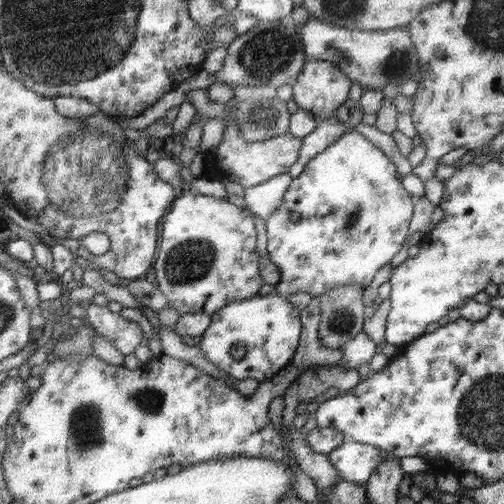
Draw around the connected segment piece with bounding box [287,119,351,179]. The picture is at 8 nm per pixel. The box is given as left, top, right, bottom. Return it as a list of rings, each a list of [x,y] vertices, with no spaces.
[[[325,120],[318,123],[316,130],[312,131],[308,136],[303,138],[302,150],[300,150],[299,162],[294,163],[287,173],[292,179],[298,178],[304,167],[312,158],[324,151],[334,141],[338,140],[344,132],[351,127],[340,123],[338,120]]]

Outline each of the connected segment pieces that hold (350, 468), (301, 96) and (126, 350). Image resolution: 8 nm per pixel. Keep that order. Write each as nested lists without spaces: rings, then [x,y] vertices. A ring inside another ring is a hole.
[[[349,439],[327,455],[330,463],[339,472],[339,478],[356,482],[359,485],[364,485],[376,472],[376,466],[388,460],[382,457],[381,448]]]
[[[306,60],[292,86],[292,99],[316,118],[328,118],[346,102],[350,86],[351,77],[339,66],[325,60]]]
[[[93,302],[84,309],[86,322],[89,323],[98,335],[108,338],[112,345],[124,355],[134,355],[138,345],[143,344],[144,333],[137,322],[132,322],[112,312],[106,306],[99,306]]]

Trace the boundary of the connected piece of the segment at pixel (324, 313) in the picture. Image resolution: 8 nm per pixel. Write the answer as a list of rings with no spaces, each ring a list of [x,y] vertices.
[[[344,286],[316,298],[321,308],[318,337],[326,347],[338,349],[362,331],[364,291],[364,287]]]

